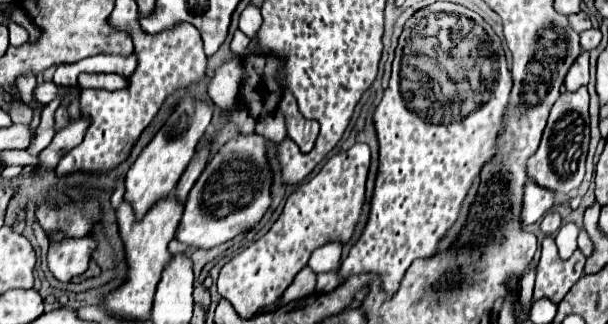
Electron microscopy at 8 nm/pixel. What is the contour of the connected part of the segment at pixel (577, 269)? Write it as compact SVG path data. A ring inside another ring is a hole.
M545 237L541 243L541 259L537 265L537 279L535 279L535 293L533 299L551 299L553 303L561 303L561 299L569 293L569 289L581 279L585 267L583 253L575 251L571 259L559 259L555 251L553 237Z

